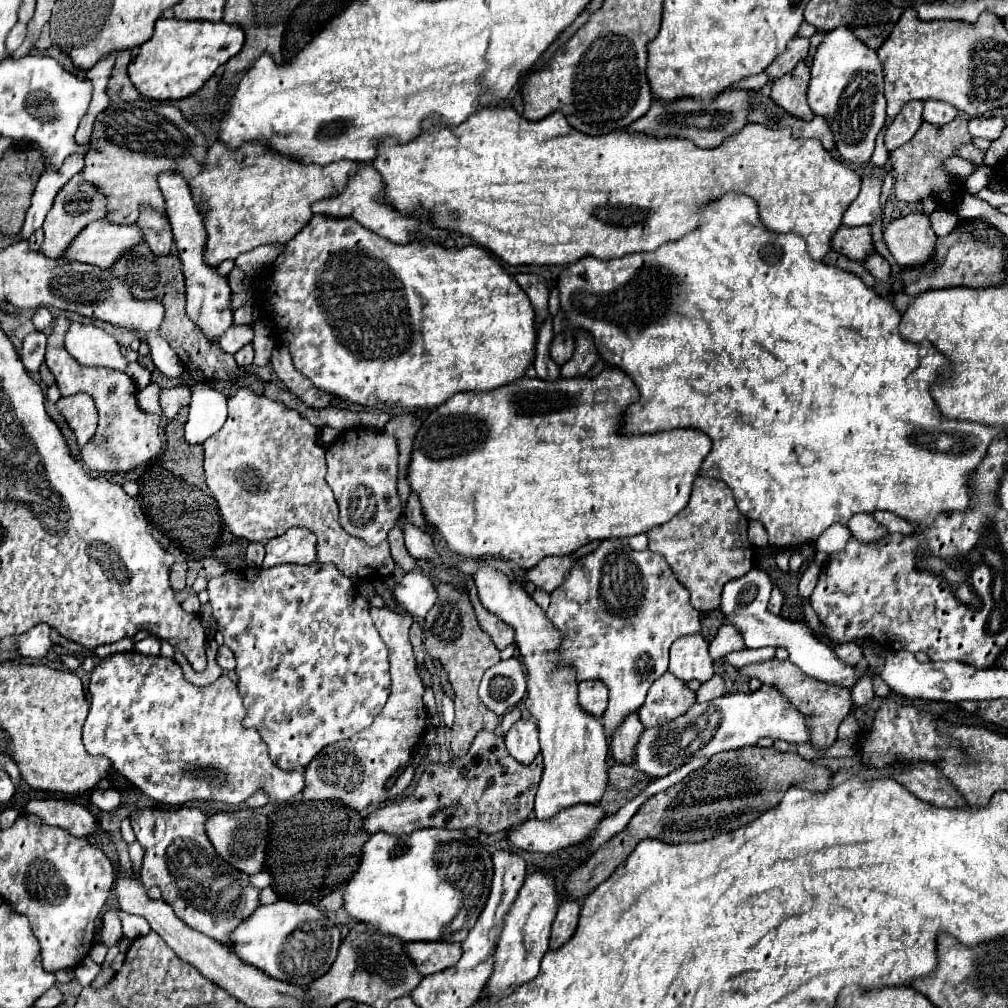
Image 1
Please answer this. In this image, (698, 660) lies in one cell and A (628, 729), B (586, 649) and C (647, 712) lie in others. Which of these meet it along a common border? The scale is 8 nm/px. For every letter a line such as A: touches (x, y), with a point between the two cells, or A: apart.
A: apart
B: touches (674, 642)
C: touches (676, 677)

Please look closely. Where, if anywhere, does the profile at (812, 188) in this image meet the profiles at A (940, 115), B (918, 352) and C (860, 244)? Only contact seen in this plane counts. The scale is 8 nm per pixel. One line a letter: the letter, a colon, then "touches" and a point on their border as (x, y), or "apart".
A: apart
B: touches (694, 228)
C: touches (832, 234)

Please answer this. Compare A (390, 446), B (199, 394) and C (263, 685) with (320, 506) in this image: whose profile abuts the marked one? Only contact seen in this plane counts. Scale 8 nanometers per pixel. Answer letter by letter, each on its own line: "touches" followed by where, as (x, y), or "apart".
A: touches (338, 508)
B: touches (223, 423)
C: touches (336, 567)

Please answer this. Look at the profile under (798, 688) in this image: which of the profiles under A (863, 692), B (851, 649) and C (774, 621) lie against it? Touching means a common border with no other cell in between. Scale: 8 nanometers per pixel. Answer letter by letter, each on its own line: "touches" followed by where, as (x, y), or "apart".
A: touches (851, 697)
B: apart
C: touches (816, 678)

